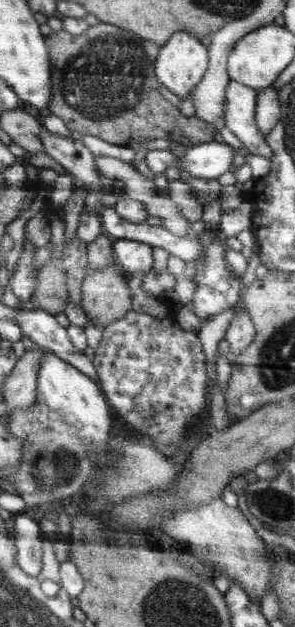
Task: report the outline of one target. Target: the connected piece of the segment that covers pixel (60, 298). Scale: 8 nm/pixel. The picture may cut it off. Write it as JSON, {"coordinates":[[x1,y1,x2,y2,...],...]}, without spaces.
{"coordinates":[[61,260,47,261,39,272,33,300,50,314,64,313,70,302,64,263]]}

